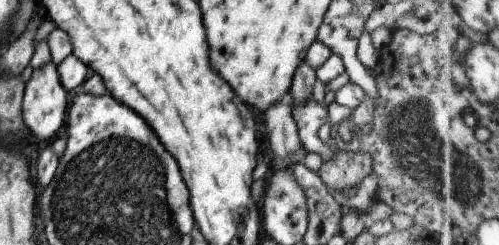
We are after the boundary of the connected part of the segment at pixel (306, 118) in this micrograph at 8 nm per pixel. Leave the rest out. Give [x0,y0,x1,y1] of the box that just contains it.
[291,97,336,161]

